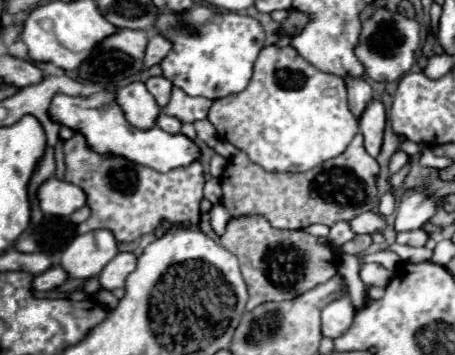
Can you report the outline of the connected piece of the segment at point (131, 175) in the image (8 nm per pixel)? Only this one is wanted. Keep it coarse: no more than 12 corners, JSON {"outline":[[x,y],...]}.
{"outline":[[64,143],[64,181],[118,243],[196,225],[198,161],[168,173]]}

